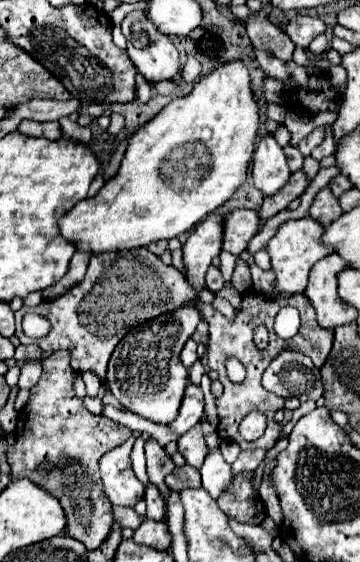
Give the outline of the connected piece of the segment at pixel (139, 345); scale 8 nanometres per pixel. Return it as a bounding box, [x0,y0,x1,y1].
[106,306,198,424]

